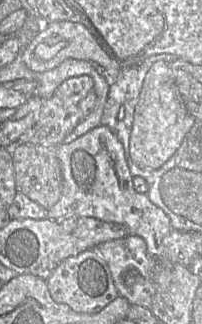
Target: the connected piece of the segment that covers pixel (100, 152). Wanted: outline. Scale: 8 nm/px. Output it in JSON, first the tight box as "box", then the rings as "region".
{"box":[47,125,173,258],"region":[[[100,125],[70,143],[61,144],[58,158],[63,191],[58,202],[47,211],[48,219],[61,221],[66,216],[94,217],[125,225],[129,235],[144,239],[150,255],[165,258],[162,240],[173,229],[171,220],[147,194],[135,190],[123,144],[108,126]]]}

